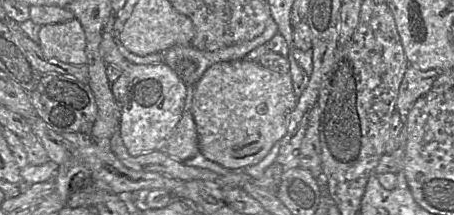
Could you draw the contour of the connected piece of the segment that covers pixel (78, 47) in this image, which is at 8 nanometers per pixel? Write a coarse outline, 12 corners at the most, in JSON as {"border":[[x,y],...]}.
{"border":[[76,18],[42,26],[47,58],[87,63],[86,36]]}

